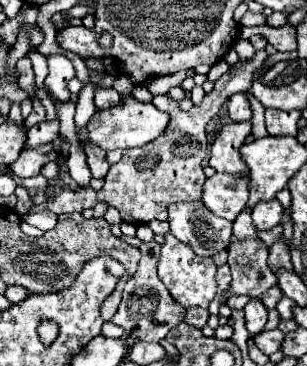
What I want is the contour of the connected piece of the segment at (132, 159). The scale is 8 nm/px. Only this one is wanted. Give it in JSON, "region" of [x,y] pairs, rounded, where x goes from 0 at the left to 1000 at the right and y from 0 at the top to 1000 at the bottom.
{"region":[[[847,137],[847,142],[834,142],[834,153],[821,164],[775,175],[762,191],[743,191],[717,219],[704,219],[697,246],[684,257],[671,257],[664,273],[612,306],[586,301],[580,279],[560,273],[547,257],[502,262],[495,279],[521,301],[541,301],[554,311],[554,344],[534,355],[528,372],[482,388],[476,399],[404,410],[397,437],[384,448],[358,454],[358,470],[345,475],[345,492],[339,492],[339,514],[326,525],[306,525],[300,514],[267,514],[261,525],[215,514],[195,530],[169,536],[150,557],[107,563],[94,582],[130,574],[163,574],[176,585],[267,579],[280,568],[300,568],[313,552],[339,546],[358,563],[384,568],[404,607],[482,612],[489,601],[547,601],[541,574],[567,552],[651,546],[658,508],[671,497],[671,475],[658,459],[658,437],[671,432],[671,404],[678,404],[671,339],[704,317],[704,306],[743,273],[743,262],[814,246],[827,191],[840,191],[860,175],[860,164],[866,164],[866,142]]]}

